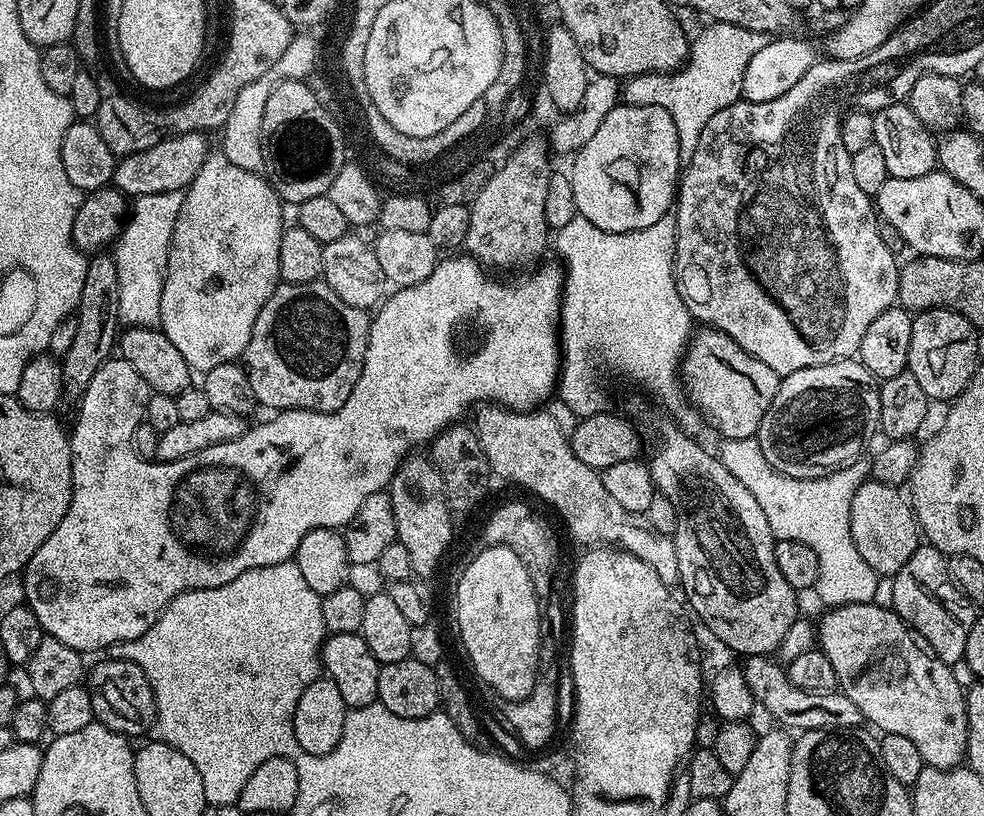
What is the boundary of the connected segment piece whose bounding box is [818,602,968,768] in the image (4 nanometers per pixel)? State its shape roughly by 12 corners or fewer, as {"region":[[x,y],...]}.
{"region":[[880,602],[818,620],[839,691],[930,768],[968,751],[965,689]]}

